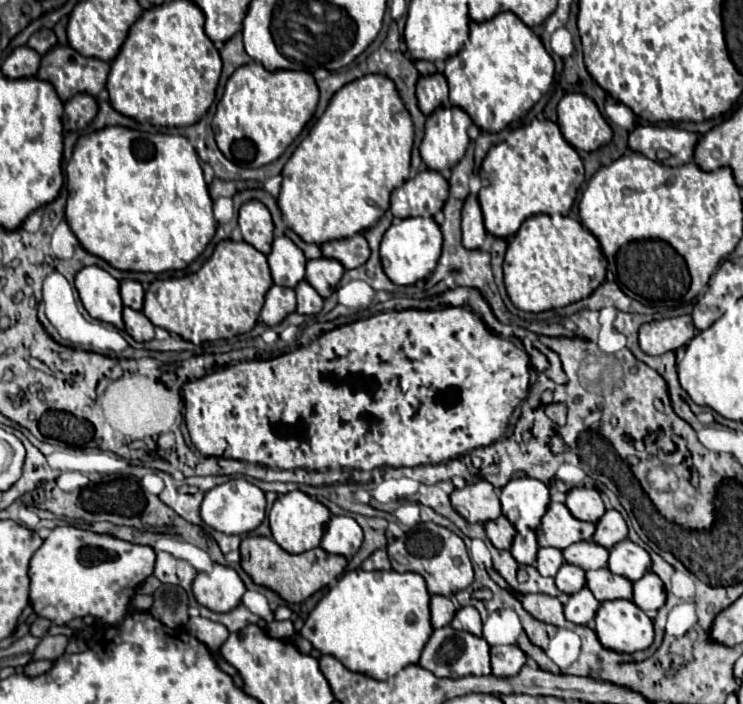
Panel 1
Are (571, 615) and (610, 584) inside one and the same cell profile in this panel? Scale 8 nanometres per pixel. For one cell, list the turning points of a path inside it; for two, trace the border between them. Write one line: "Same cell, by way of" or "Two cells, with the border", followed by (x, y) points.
Two cells, with the border (587, 587), (588, 589), (590, 589), (590, 591), (594, 594), (594, 597), (596, 597), (596, 599), (601, 604)

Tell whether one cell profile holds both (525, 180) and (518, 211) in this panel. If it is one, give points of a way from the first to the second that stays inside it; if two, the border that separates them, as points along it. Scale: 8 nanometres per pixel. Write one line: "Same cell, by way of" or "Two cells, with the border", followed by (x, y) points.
Same cell, by way of (526, 199)

